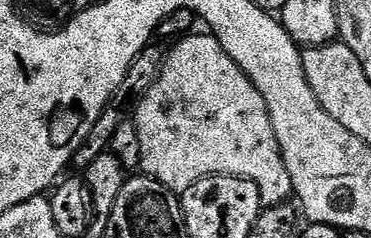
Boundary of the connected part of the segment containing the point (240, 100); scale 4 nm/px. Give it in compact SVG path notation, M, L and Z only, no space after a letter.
M205 35L186 36L174 49L169 49L166 62L162 65L162 73L159 74L157 82L151 86L148 94L142 97L136 105L136 111L138 111L136 123L140 134L140 150L142 151L141 171L154 180L161 182L165 188L170 188L173 192L179 194L186 192L188 186L192 186L209 176L242 176L245 180L256 182L256 186L262 192L263 205L285 204L294 196L294 187L292 186L292 178L288 174L288 166L284 166L284 158L280 154L280 146L276 142L276 134L272 130L270 115L264 106L264 98L258 93L256 86L252 86L252 82L243 74L240 66L236 66L236 62L232 62L232 58L228 58L224 46L220 46L220 42L214 35Z

